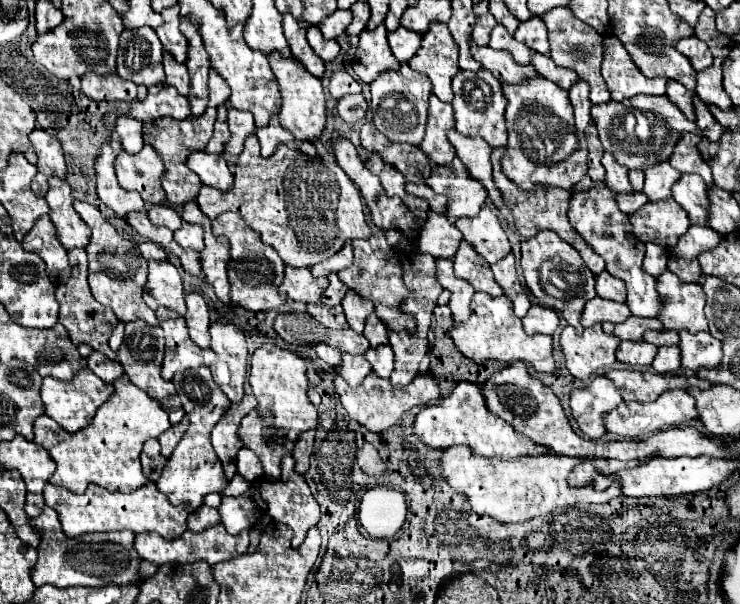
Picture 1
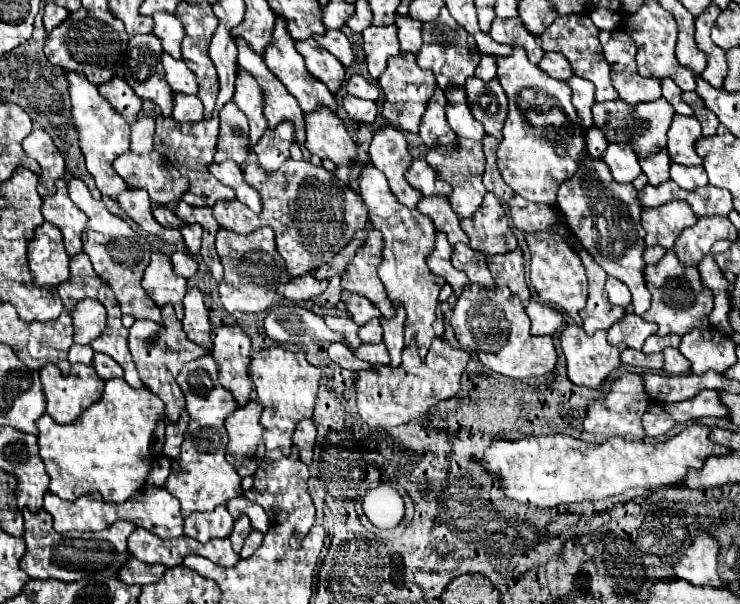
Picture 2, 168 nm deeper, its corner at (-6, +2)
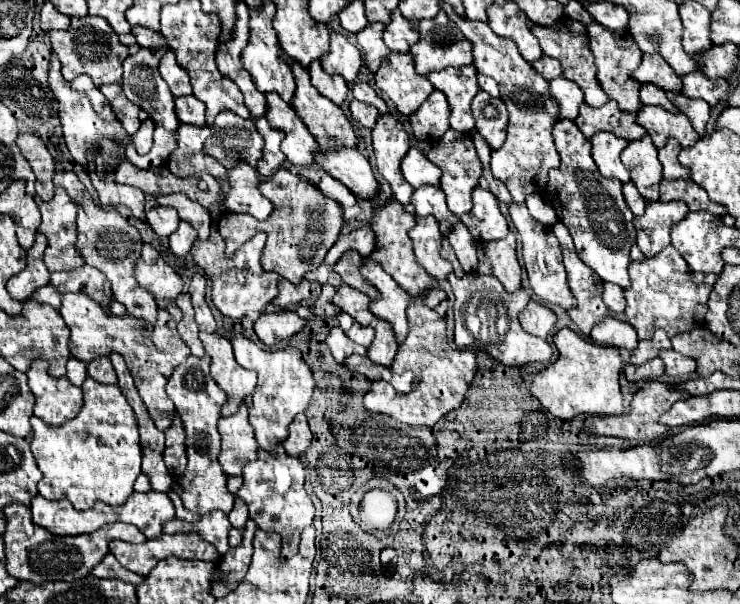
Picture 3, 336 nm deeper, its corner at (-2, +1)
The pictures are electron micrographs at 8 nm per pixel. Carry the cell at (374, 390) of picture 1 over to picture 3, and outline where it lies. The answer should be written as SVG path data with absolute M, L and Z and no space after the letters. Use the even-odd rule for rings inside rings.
M422 301L408 307L408 335L400 345L391 365L394 373L416 371L414 387L410 393L398 393L386 381L372 383L372 389L364 395L364 407L372 413L390 415L406 425L428 425L432 427L440 417L458 409L464 401L464 395L476 375L476 355L470 349L452 349L446 339L446 319L440 317L434 309L426 307Z

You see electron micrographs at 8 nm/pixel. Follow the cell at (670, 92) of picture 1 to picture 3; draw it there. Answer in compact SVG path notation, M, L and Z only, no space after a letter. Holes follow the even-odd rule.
M652 83L640 87L640 101L644 105L658 105L658 107L664 107L664 109L672 109L674 113L678 111L676 107L672 107L672 101L664 95L664 91Z

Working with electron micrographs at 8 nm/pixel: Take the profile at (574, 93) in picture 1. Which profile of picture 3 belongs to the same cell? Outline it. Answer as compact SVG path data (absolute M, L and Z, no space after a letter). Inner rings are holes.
M558 77L550 81L550 91L552 99L560 105L560 119L576 119L578 107L584 103L584 93L580 87L564 77Z

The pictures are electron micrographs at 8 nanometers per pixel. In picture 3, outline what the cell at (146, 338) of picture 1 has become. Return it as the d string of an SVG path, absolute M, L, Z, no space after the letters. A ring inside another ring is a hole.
M81 292L64 293L62 295L62 307L60 307L60 315L64 317L68 329L70 329L69 347L72 355L84 363L90 363L92 359L101 356L109 356L112 352L120 353L134 377L134 385L152 417L152 421L156 423L156 427L160 431L166 431L176 415L174 411L174 403L170 401L170 397L166 395L164 387L158 387L160 381L160 373L158 373L158 365L154 361L154 355L158 353L150 333L152 333L152 325L144 323L142 319L136 319L132 315L122 315L116 317L112 313L105 313L101 306Z

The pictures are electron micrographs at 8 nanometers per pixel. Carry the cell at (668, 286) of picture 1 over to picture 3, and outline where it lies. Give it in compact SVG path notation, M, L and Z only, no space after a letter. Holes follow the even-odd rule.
M672 245L650 259L632 261L628 265L628 273L632 283L624 291L626 317L628 323L636 329L638 339L652 339L656 329L664 329L668 337L696 329L700 325L696 311L704 313L708 295L718 279L716 273L694 273Z

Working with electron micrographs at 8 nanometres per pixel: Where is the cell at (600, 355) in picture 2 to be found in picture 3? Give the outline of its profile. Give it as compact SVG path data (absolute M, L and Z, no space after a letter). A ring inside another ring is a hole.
M560 329L554 335L558 359L546 369L538 371L530 383L530 393L558 419L572 419L576 415L622 415L622 393L618 375L622 371L622 357L616 347L596 345L572 329Z

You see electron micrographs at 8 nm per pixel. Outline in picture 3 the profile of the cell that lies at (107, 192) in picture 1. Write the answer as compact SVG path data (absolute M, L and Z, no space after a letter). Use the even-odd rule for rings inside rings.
M52 53L50 67L48 67L48 85L50 85L54 97L60 105L58 117L60 117L60 123L62 123L64 141L66 141L72 157L76 161L80 161L82 167L86 169L86 151L90 151L92 147L98 147L98 159L96 159L98 167L96 167L96 171L100 175L104 175L106 169L116 169L116 165L124 161L124 149L126 149L126 143L130 141L130 137L124 135L126 131L122 129L120 121L116 119L110 103L98 91L98 87L92 83L92 79L88 75L84 75L84 77L76 77L74 81L66 81L60 73L60 61ZM116 135L124 135L124 139L120 139Z

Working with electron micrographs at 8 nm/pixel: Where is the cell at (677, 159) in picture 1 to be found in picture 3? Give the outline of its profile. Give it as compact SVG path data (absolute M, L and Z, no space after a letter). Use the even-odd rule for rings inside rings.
M642 105L636 121L640 123L640 127L646 129L656 147L664 147L666 139L670 137L676 137L682 147L688 147L699 139L698 133L692 129L682 113L670 113L662 107Z

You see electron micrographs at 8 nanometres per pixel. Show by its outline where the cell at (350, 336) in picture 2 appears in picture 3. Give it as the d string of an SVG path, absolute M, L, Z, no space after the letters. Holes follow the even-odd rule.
M334 327L334 329L330 331L330 335L328 335L328 339L326 339L326 345L330 347L334 359L336 359L340 365L342 365L344 359L346 359L348 355L352 355L352 353L366 355L366 349L364 349L362 345L356 345L354 341L350 341L340 327Z

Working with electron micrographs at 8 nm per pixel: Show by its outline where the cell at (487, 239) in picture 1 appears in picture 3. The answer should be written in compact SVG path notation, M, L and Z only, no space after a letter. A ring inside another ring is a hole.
M480 185L472 189L472 209L466 215L460 215L460 221L468 227L472 237L480 243L502 239L508 235L508 223L498 209L496 197L482 189Z

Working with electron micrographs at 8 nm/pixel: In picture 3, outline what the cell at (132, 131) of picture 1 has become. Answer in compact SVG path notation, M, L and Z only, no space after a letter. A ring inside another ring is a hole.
M150 119L140 125L136 135L132 135L132 143L136 145L136 151L140 155L146 155L152 149L152 135L154 135L154 123Z

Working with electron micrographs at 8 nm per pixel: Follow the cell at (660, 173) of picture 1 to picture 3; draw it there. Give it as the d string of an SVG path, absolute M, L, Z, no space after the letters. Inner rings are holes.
M648 135L634 139L620 155L624 167L630 173L630 181L636 185L646 201L658 201L658 183L662 181L662 167L658 161L658 149Z

